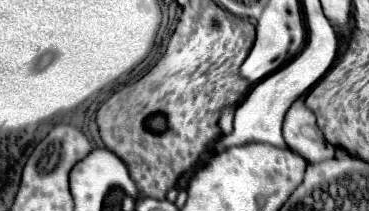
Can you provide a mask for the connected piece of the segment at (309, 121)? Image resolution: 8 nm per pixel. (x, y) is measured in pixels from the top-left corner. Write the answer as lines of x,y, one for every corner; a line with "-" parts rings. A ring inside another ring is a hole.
297,98
285,114
283,120
283,138
291,150
299,152
307,162
321,162
333,156
333,146
325,142
315,114
303,104
303,98

